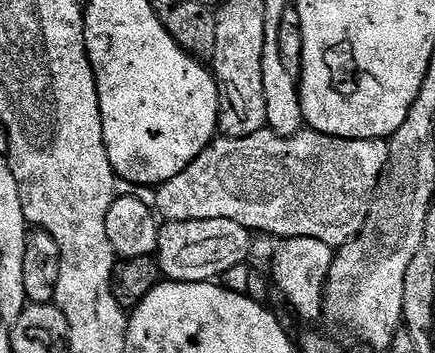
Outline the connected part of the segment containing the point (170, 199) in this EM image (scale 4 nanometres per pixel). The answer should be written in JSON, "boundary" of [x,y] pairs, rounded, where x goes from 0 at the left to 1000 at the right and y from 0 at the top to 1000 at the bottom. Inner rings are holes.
{"boundary":[[[614,360],[568,388],[510,382],[485,399],[414,496],[361,527],[359,603],[382,626],[533,620],[533,632],[552,632],[552,643],[586,663],[623,660],[637,677],[706,671],[761,700],[784,700],[823,669],[837,643],[894,436],[897,416],[885,397],[782,394],[720,371],[646,388]]]}

